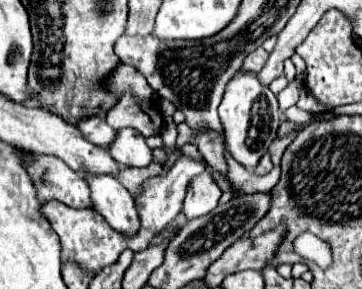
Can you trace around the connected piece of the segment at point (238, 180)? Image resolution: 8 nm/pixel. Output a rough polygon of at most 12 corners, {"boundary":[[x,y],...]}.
{"boundary":[[227,149],[227,177],[243,193],[271,191],[280,179],[280,166],[253,177]]}

